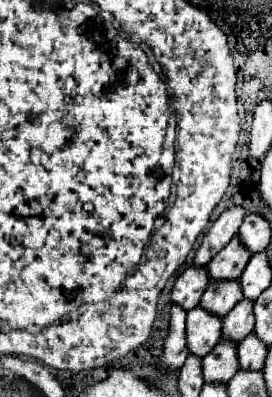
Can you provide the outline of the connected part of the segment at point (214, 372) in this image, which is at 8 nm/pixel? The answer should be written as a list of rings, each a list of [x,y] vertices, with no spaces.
[[[230,339],[218,341],[216,347],[202,359],[204,381],[230,381],[238,369],[236,343]]]

